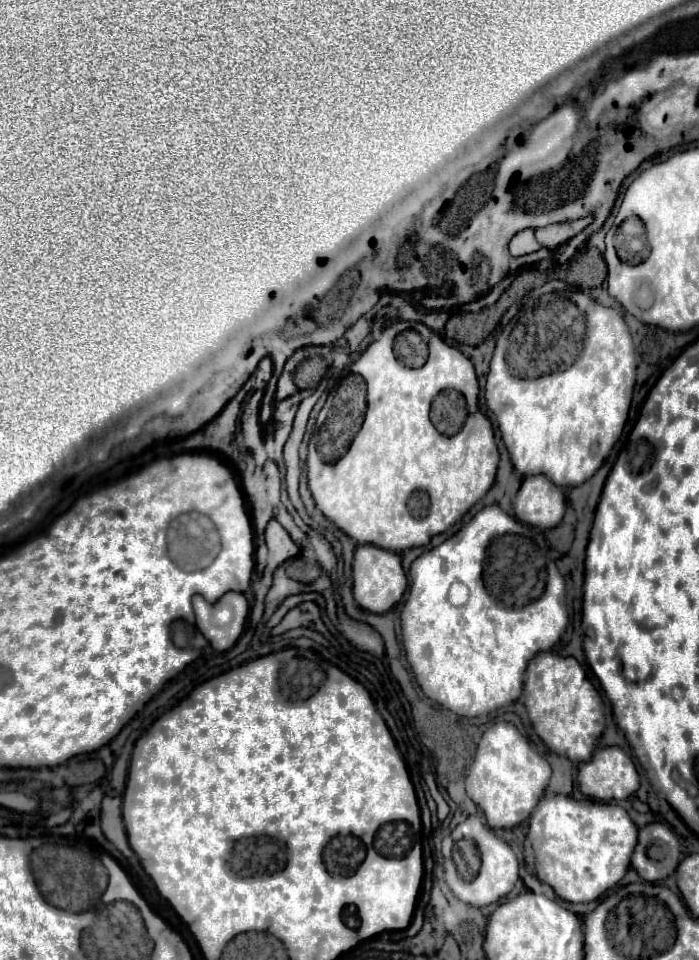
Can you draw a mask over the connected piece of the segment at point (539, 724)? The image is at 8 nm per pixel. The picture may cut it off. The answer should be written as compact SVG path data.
M551 651L537 653L527 667L525 679L525 707L535 733L543 743L571 761L589 761L603 733L605 719L601 711L601 695L585 677L583 667L573 657L559 657Z

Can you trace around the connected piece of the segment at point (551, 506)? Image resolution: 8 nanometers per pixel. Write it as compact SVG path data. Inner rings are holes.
M545 475L525 477L513 509L519 521L539 529L553 529L563 519L565 495Z

